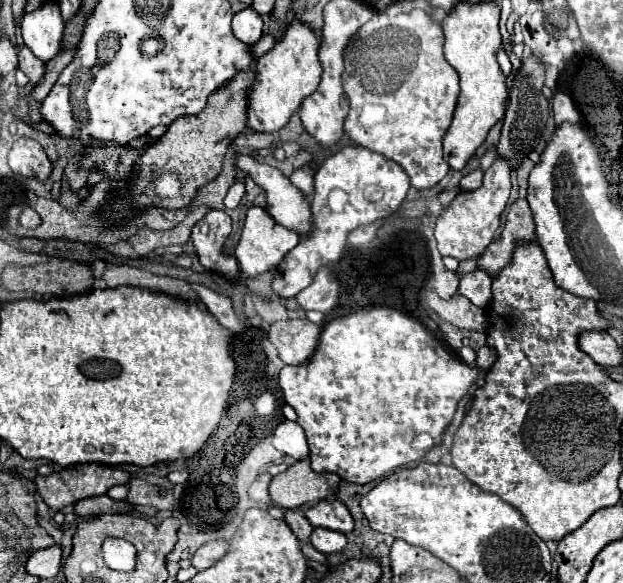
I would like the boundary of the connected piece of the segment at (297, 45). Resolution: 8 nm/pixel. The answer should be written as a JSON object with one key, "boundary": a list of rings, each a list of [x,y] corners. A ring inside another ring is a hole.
{"boundary":[[[293,21],[285,35],[271,51],[255,61],[255,81],[247,91],[247,127],[255,133],[271,133],[281,129],[299,109],[301,101],[311,95],[321,81],[321,65],[317,59],[319,37],[301,21]]]}

